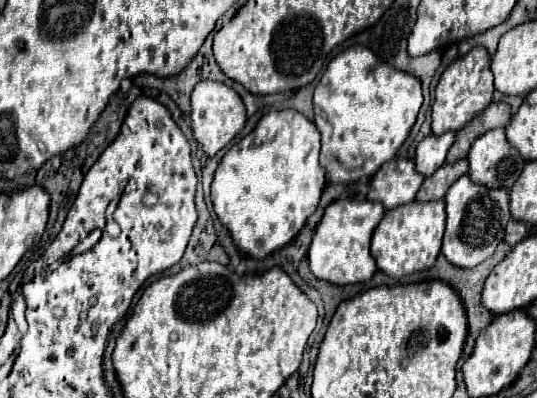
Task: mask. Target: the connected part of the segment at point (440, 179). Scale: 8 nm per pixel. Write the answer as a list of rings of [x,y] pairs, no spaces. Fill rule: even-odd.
[[[459,159],[455,163],[441,165],[431,177],[425,179],[425,183],[421,185],[421,189],[417,193],[417,201],[425,203],[425,201],[431,201],[431,199],[443,199],[447,189],[467,171],[469,171],[467,159]]]

